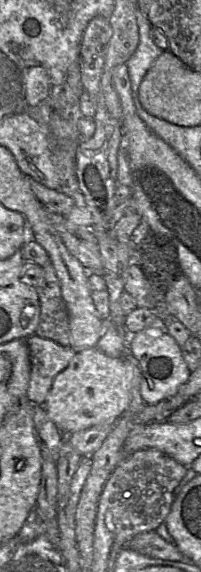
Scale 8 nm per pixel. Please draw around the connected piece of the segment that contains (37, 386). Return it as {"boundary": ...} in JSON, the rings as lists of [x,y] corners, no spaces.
{"boundary":[[[35,334],[26,340],[30,357],[27,395],[34,405],[44,405],[54,378],[68,366],[77,351]]]}

